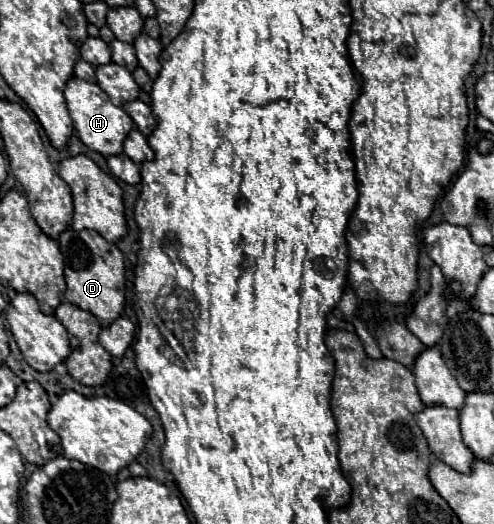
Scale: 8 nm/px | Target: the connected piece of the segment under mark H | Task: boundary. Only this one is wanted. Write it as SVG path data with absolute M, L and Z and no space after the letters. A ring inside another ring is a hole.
M72 78L64 90L66 106L70 112L70 118L74 122L74 128L80 136L80 140L90 148L100 152L102 156L114 156L122 152L122 144L126 134L134 128L132 118L126 114L124 108L118 108L110 102L106 92L98 84L90 84L80 78Z

